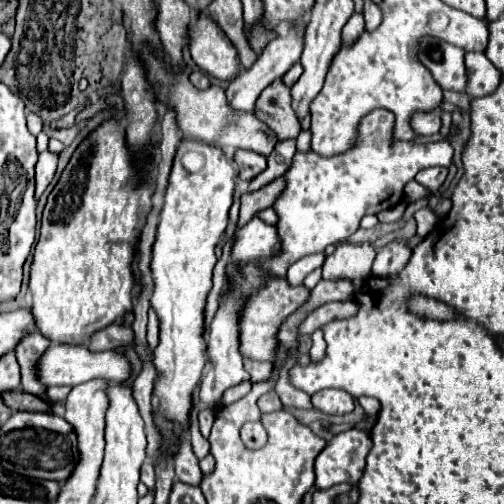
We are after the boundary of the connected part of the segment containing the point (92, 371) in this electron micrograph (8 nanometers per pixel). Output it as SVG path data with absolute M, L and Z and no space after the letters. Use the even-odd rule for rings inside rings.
M50 344L48 352L40 356L36 362L36 376L42 380L46 386L46 376L48 376L48 386L76 386L82 382L88 382L92 378L108 378L114 382L124 382L130 376L130 364L126 356L106 350L106 352L88 352L86 346L68 346L68 344Z

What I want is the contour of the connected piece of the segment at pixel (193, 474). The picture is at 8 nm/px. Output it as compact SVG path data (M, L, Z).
M186 436L180 438L180 446L178 446L178 452L176 452L174 464L176 464L176 480L190 484L190 486L200 486L200 480L204 478L204 474L198 466L198 458L194 456Z

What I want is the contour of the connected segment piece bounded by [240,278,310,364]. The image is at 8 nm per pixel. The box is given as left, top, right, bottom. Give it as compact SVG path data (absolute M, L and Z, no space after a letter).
M286 278L268 280L260 292L252 292L252 296L248 296L248 304L244 304L244 316L240 320L240 354L250 360L274 364L278 360L276 332L290 316L290 312L296 312L302 304L308 302L308 296L310 290L306 286L290 286Z

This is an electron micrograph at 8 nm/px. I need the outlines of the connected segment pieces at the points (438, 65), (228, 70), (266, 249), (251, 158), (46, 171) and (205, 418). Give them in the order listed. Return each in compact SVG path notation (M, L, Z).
M434 36L420 38L420 48L418 48L420 62L432 72L434 80L442 88L464 92L466 88L464 54L466 50L456 48L440 38Z
M200 14L190 28L188 48L200 70L204 70L208 76L214 76L216 80L230 82L240 72L234 44L206 14Z
M252 218L240 232L232 250L232 260L260 260L272 258L280 254L280 236L276 236L276 228L262 222L260 218Z
M236 150L234 152L234 162L238 166L238 176L242 180L246 180L246 182L266 170L266 158L260 156L260 154L256 154L256 152Z
M48 150L40 154L38 164L36 164L36 200L42 196L42 192L48 188L50 180L54 178L56 162L58 162L58 156L56 154L52 154Z
M203 408L198 412L199 429L202 436L208 436L215 420L215 411Z

